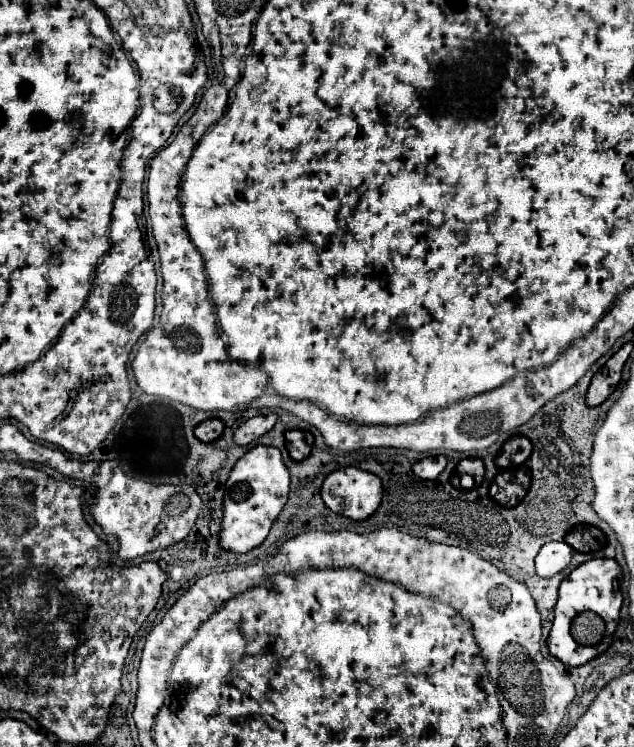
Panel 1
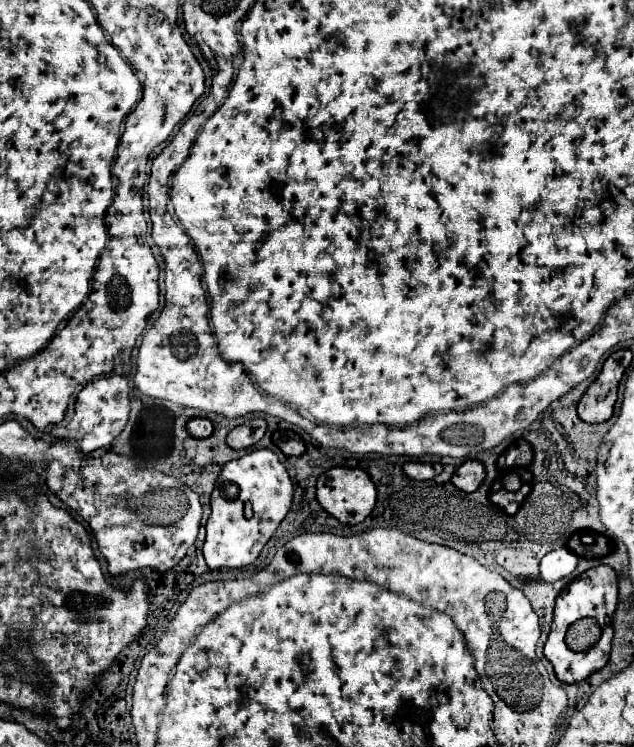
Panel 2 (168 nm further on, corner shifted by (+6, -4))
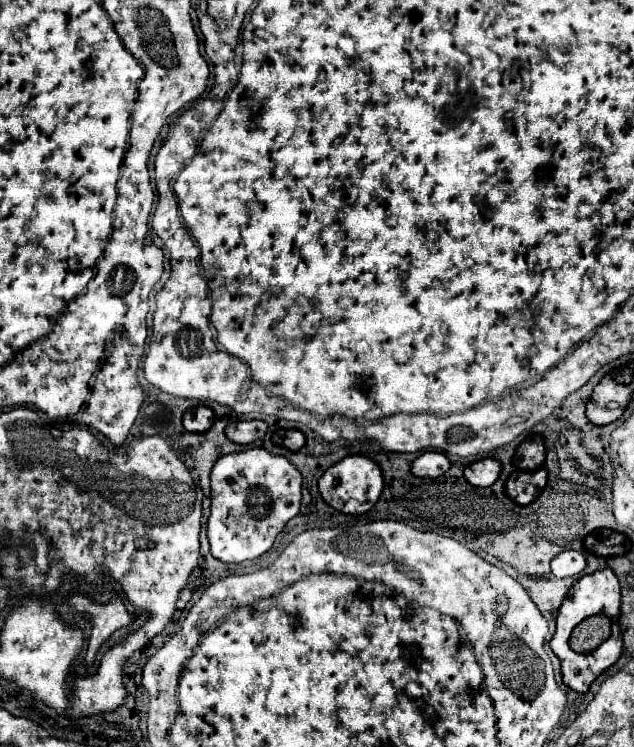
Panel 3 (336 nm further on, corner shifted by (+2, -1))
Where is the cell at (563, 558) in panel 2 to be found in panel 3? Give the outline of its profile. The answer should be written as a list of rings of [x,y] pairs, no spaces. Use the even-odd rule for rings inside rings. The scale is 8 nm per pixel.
[[[563,550],[551,560],[551,572],[555,578],[577,576],[585,568],[585,554],[579,550]]]

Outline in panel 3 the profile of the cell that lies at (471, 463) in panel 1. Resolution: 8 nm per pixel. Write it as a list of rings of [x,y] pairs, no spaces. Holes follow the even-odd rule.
[[[485,458],[485,460],[473,462],[465,468],[465,480],[473,486],[485,488],[485,486],[491,486],[497,480],[499,472],[501,472],[499,462],[493,460],[493,458]]]

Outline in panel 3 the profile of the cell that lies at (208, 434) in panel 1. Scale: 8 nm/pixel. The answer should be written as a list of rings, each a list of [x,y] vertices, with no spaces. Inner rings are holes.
[[[195,406],[185,412],[183,426],[187,432],[207,432],[215,420],[215,414],[207,406]]]

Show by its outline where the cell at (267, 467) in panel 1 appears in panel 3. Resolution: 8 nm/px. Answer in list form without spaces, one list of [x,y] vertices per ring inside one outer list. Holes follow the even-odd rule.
[[[251,448],[245,452],[221,456],[211,470],[211,516],[207,522],[207,538],[211,544],[211,554],[221,562],[245,562],[259,558],[273,546],[275,536],[283,530],[287,520],[291,520],[299,512],[299,502],[301,502],[301,474],[285,456],[271,454],[265,448]],[[257,492],[259,502],[261,494],[265,494],[265,504],[261,504],[267,508],[265,514],[255,514],[257,512],[255,508],[259,506],[255,504]]]

